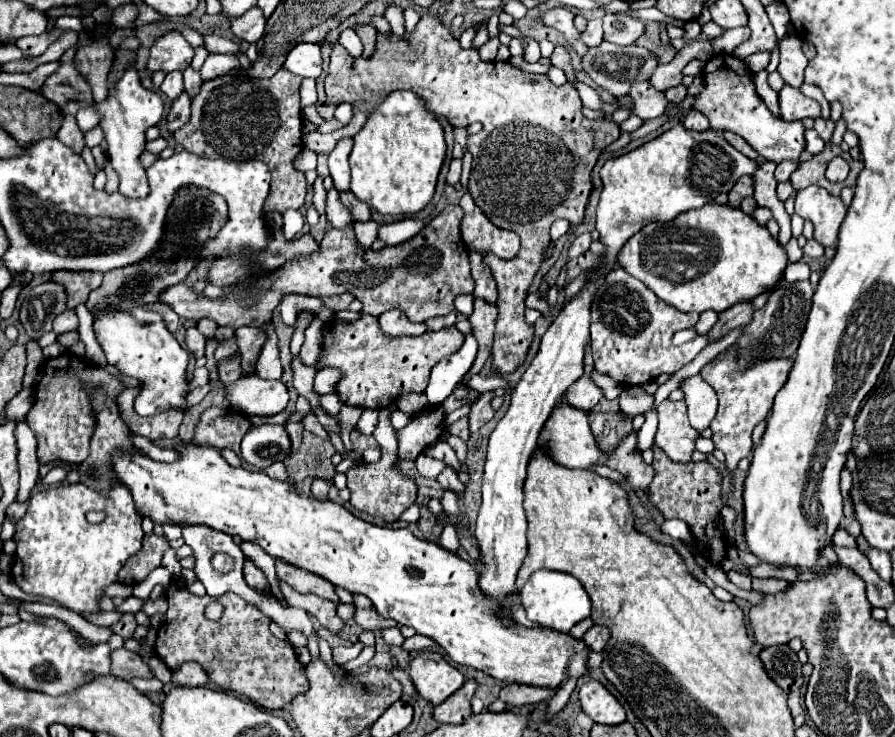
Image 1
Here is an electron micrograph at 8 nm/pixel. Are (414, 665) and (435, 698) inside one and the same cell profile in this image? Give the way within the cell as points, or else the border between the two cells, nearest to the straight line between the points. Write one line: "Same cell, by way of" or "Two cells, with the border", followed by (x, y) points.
Same cell, by way of (422, 682)

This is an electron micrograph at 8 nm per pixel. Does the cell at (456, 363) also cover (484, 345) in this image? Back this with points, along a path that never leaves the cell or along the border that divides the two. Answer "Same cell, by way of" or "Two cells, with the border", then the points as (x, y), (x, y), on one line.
Two cells, with the border (465, 380), (464, 377), (469, 373), (478, 354), (478, 342), (472, 333)

